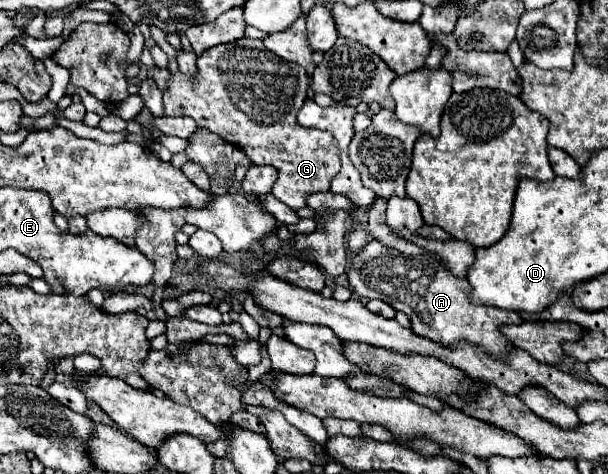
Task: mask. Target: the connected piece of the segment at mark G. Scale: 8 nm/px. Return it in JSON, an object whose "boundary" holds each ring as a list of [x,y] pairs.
{"boundary":[[[238,38],[198,56],[198,80],[186,78],[182,72],[170,76],[170,86],[164,92],[164,114],[190,116],[200,128],[208,128],[242,148],[254,164],[274,166],[280,178],[272,194],[286,206],[300,210],[310,194],[330,190],[330,182],[340,168],[334,136],[330,132],[322,136],[320,130],[302,128],[296,122],[296,114],[308,98],[308,88],[308,72],[300,64],[278,58],[266,50],[262,40]]]}

